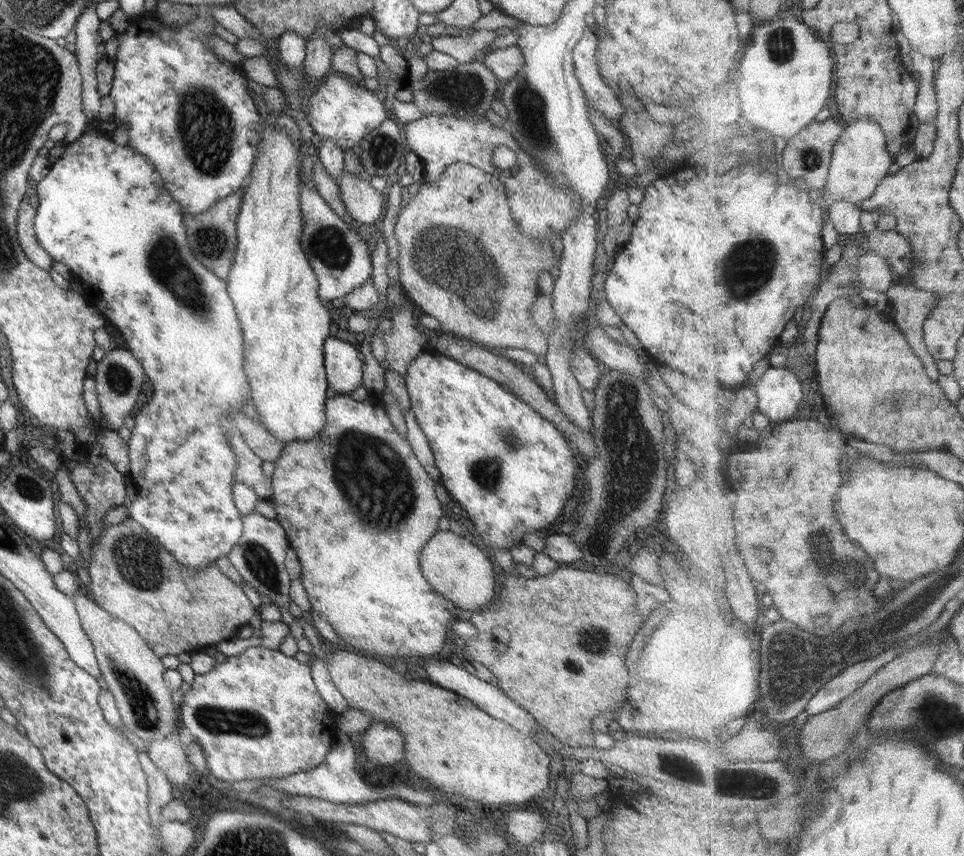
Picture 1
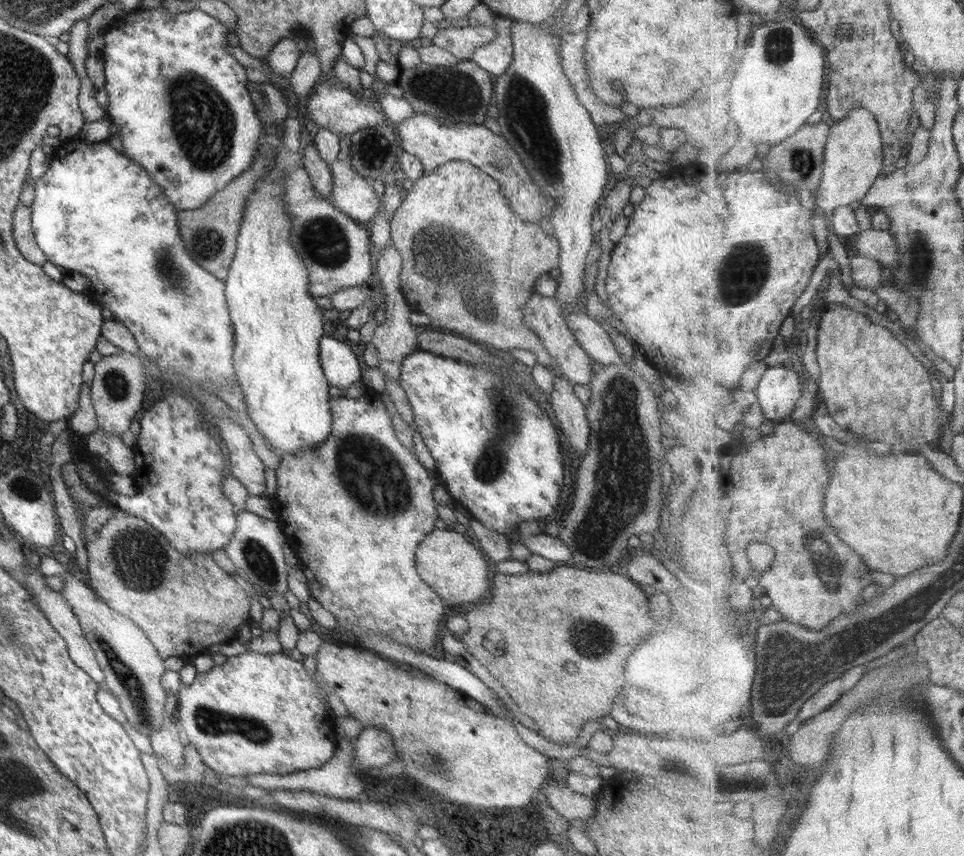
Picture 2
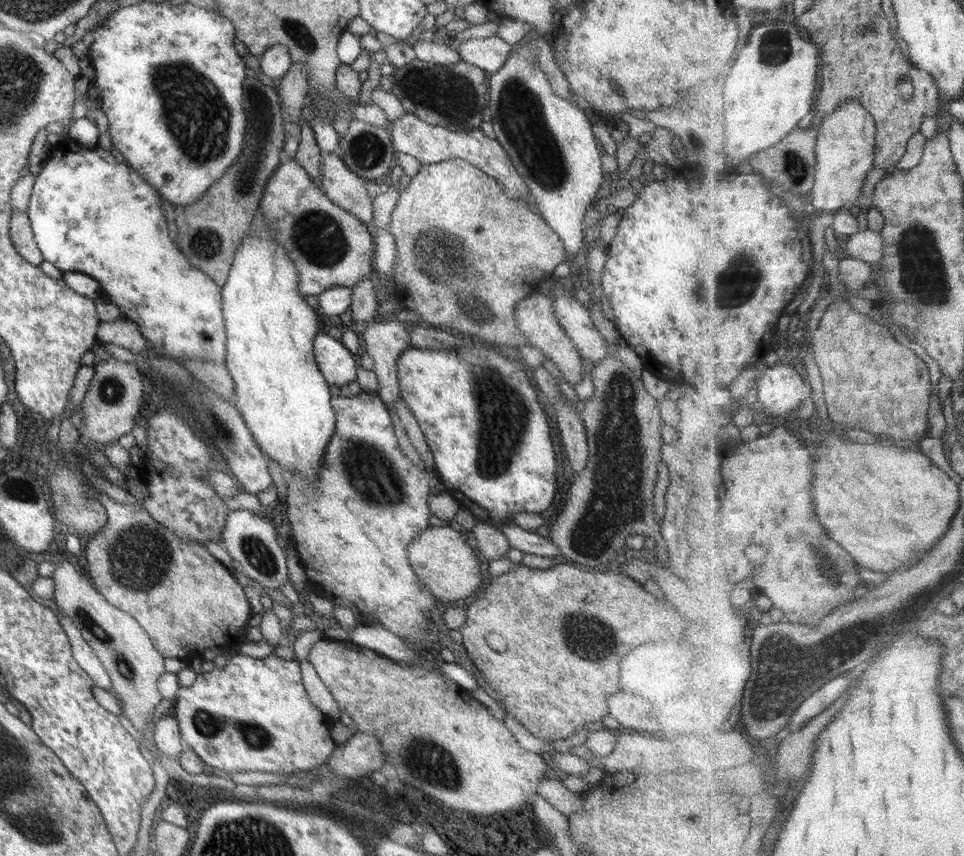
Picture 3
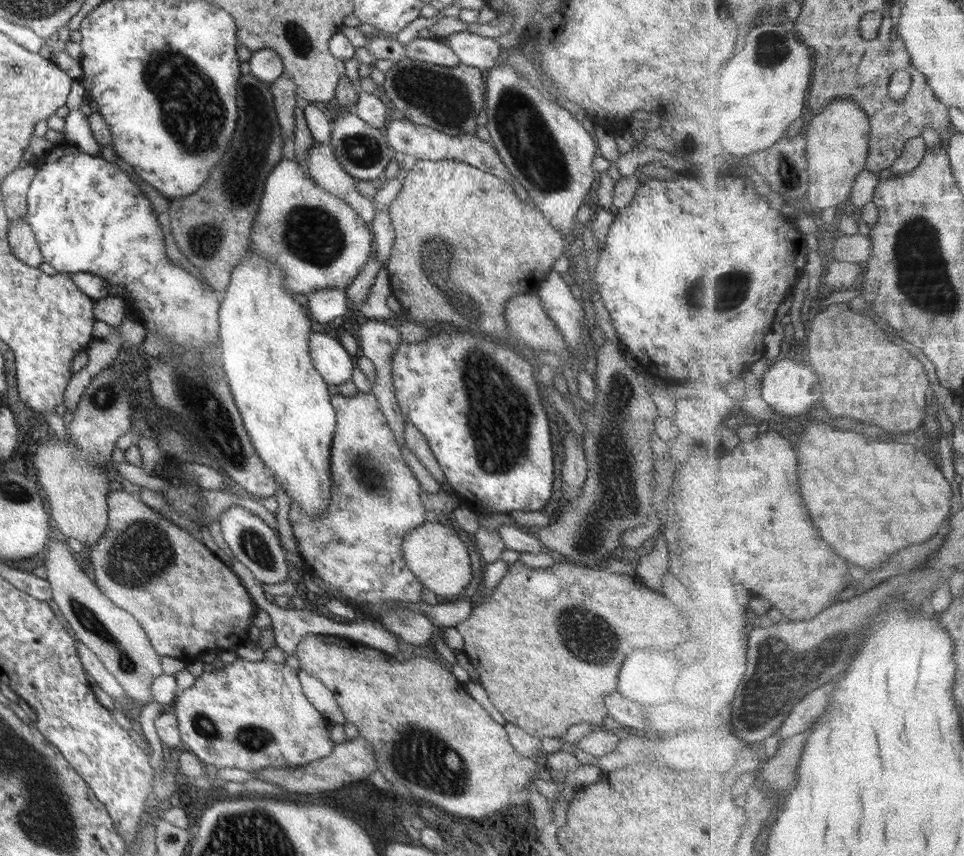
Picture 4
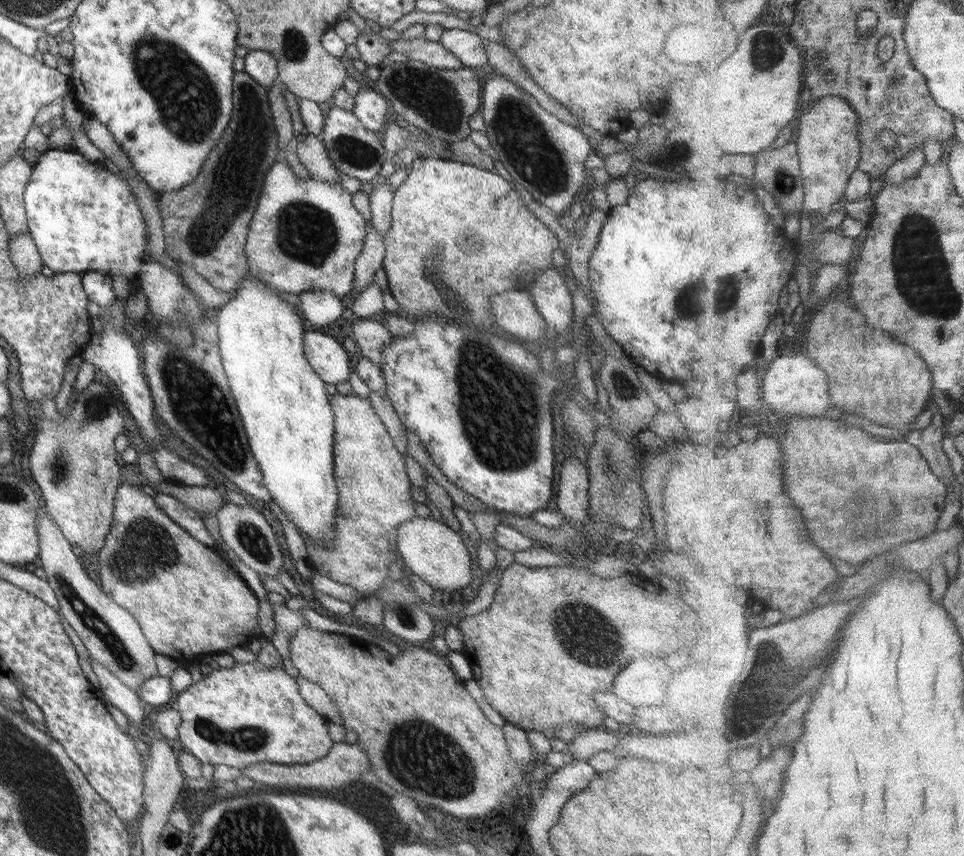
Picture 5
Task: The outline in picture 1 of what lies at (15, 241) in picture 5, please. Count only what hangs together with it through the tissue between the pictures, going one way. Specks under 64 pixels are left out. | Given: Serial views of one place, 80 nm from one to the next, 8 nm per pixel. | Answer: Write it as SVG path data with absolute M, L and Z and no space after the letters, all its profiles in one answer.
M27 195L20 202L16 218L16 237L17 242L27 260L33 263L43 271L51 269L53 260L49 254L37 243L36 234L34 233L34 218L36 207L31 203Z

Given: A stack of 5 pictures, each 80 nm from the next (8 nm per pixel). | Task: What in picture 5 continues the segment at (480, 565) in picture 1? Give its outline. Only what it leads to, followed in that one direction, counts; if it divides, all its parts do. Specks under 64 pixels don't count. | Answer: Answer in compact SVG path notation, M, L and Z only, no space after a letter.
M416 515L415 519L399 525L396 548L409 570L432 589L453 592L464 588L471 580L471 560L462 537L431 517L425 519Z

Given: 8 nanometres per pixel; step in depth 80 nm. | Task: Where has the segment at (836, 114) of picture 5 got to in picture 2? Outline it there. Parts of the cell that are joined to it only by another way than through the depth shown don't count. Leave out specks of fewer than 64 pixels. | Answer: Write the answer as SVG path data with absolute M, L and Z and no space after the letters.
M854 108L845 118L835 121L825 147L820 187L810 202L831 212L853 202L861 204L884 167L884 140L876 116L866 108Z

